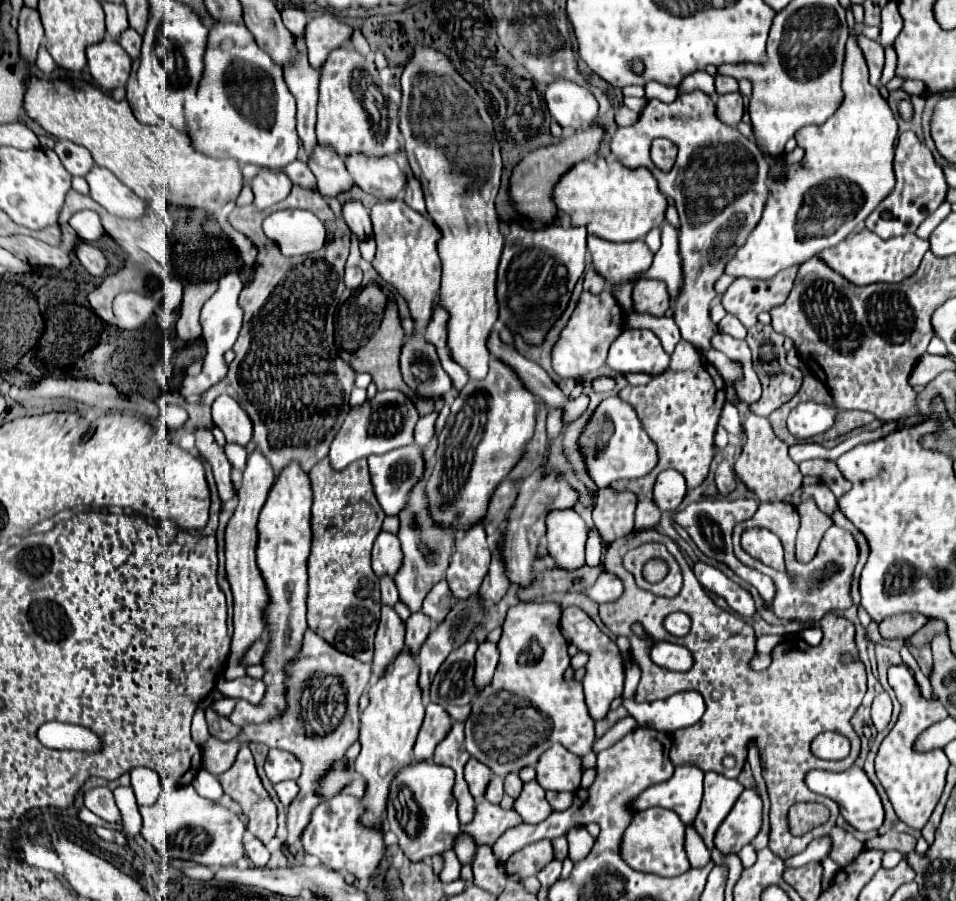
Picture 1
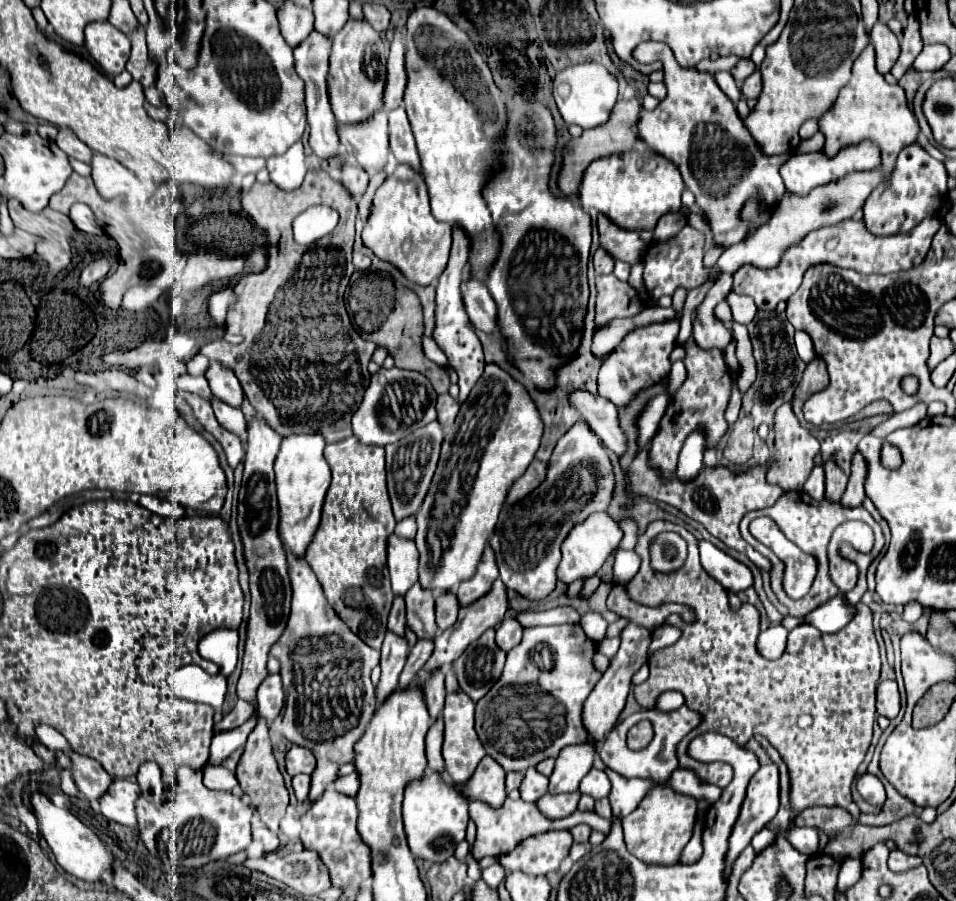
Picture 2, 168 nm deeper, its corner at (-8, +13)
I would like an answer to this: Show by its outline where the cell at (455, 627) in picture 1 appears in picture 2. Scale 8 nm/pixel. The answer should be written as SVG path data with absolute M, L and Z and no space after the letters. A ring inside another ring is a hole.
M443 671L441 673L433 673L433 677L429 677L429 685L425 685L425 701L427 701L427 709L429 709L429 715L431 719L435 721L441 711L443 711L443 703L445 703L445 675Z

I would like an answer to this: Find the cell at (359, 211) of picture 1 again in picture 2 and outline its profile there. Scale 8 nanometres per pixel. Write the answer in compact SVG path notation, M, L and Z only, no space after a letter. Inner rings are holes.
M343 165L343 167L341 167L341 173L343 173L343 179L341 179L343 187L345 187L355 199L359 199L359 197L365 193L365 189L367 189L369 175L367 175L361 167L351 167L351 165Z

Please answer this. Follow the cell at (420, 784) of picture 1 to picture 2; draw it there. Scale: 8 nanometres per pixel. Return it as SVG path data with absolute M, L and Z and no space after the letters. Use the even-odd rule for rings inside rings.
M431 773L419 777L417 781L409 781L403 799L403 823L411 853L433 863L443 863L451 857L457 843L465 839L469 823L467 805L467 797L457 787L449 785L441 773Z

